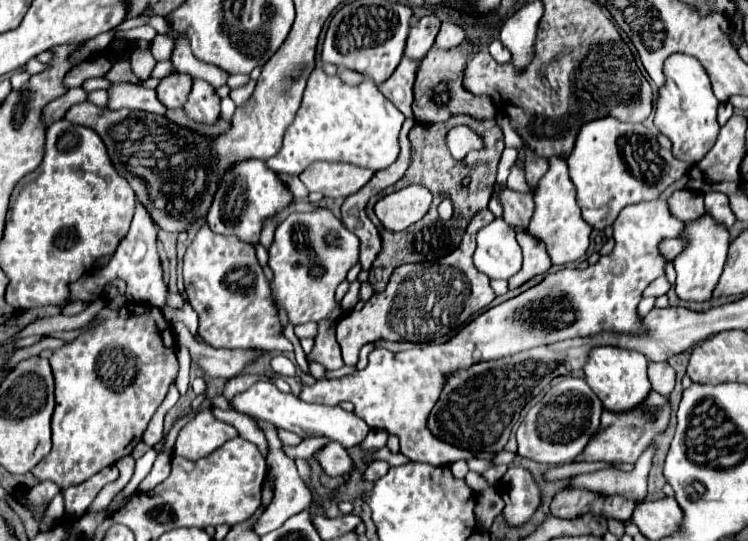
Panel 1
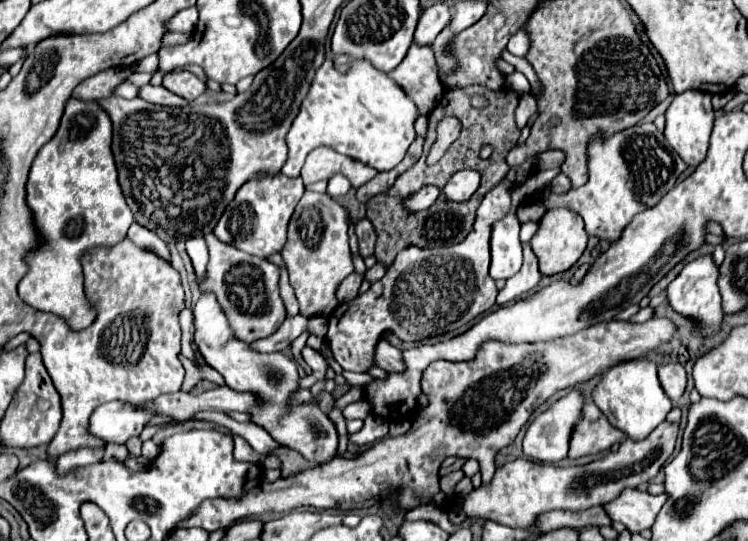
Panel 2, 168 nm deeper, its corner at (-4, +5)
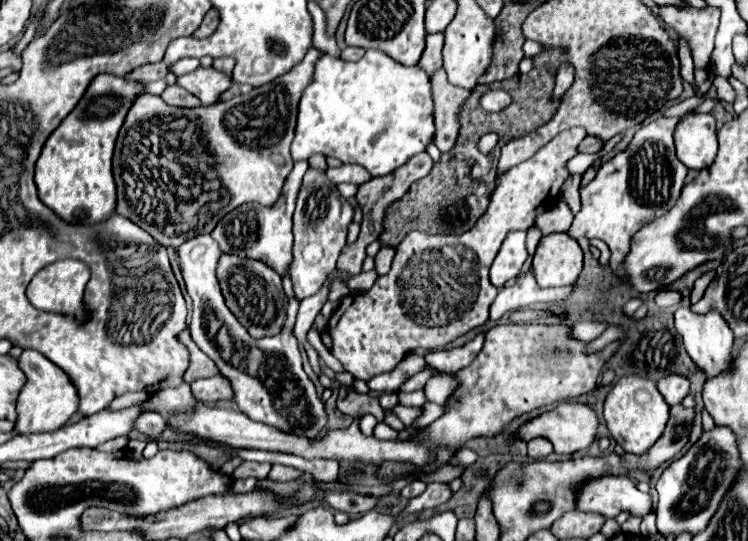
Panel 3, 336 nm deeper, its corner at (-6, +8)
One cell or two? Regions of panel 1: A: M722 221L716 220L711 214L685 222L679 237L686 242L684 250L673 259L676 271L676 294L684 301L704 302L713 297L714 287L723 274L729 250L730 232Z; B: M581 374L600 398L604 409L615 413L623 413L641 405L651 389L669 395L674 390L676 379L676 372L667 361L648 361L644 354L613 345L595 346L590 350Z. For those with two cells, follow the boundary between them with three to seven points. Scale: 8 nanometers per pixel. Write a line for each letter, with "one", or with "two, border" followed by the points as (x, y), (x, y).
A: one
B: two, border (649, 361), (646, 373), (651, 388)

